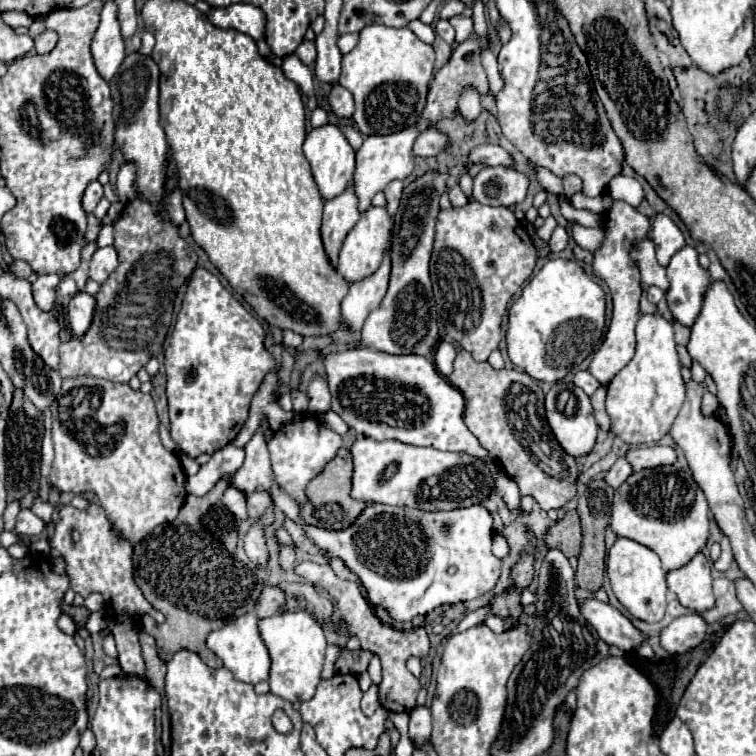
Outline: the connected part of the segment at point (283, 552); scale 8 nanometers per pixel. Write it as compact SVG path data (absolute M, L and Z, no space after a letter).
M278 542L278 564L282 570L292 570L294 568L294 550L282 542Z

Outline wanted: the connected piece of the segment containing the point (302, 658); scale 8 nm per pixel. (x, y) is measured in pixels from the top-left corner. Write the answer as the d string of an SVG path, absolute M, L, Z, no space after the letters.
M298 610L298 612L284 612L270 618L260 618L258 630L272 660L270 680L268 680L270 692L288 702L310 700L320 682L320 670L324 664L326 636L322 626L308 610Z

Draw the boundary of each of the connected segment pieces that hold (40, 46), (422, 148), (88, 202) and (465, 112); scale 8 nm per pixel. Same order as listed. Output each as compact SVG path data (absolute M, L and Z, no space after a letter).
M44 30L40 38L34 38L34 48L38 54L46 54L56 46L56 42L58 42L58 34L54 30Z
M428 128L416 138L414 154L416 156L436 156L436 154L444 152L448 146L450 146L450 140L446 134L442 134L436 128Z
M92 182L92 184L88 184L88 188L86 188L86 192L84 192L84 200L82 200L82 206L84 206L84 210L90 214L90 212L94 212L94 208L98 206L98 202L102 200L102 184L100 182Z
M466 88L466 90L462 92L462 96L460 96L458 110L460 110L460 114L462 114L462 118L464 118L466 122L474 122L474 120L480 116L480 110L482 110L478 92Z

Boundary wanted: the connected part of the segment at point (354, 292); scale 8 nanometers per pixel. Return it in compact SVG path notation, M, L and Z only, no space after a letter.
M386 250L382 266L376 270L376 274L370 274L360 282L350 284L350 290L342 300L342 318L352 330L360 330L370 310L374 310L382 302L388 288L390 266L390 250Z

